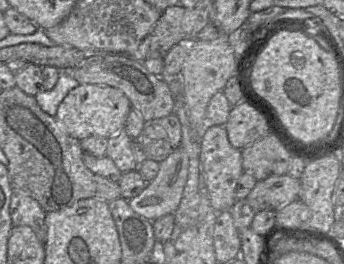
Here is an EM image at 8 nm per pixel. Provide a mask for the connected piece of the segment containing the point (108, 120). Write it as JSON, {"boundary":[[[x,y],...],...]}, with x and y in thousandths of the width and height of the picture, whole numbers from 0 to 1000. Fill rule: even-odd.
{"boundary":[[[230,318],[172,394],[160,455],[201,515],[238,530],[262,515],[320,523],[360,489],[378,417],[375,375],[346,337],[279,318]]]}

